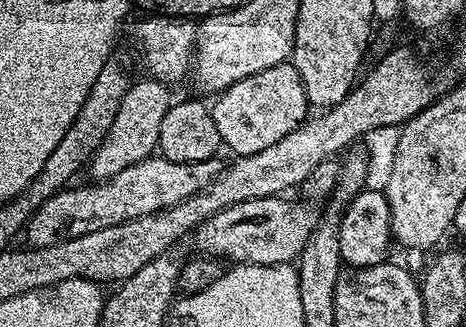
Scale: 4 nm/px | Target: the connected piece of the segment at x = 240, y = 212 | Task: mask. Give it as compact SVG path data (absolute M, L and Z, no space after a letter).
M289 197L253 198L244 200L240 204L225 206L220 212L201 222L196 231L198 246L203 255L220 258L230 264L245 264L247 266L275 266L281 262L290 264L302 253L302 249L308 244L308 238L318 224L319 211L313 210L313 205L305 201L289 202Z

